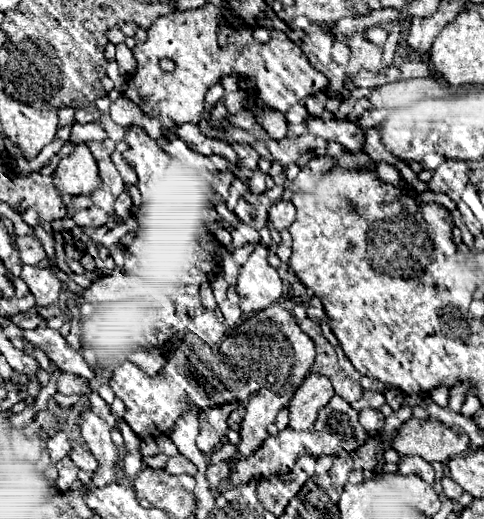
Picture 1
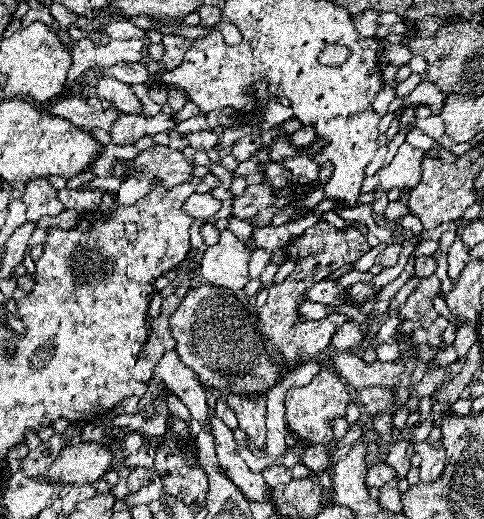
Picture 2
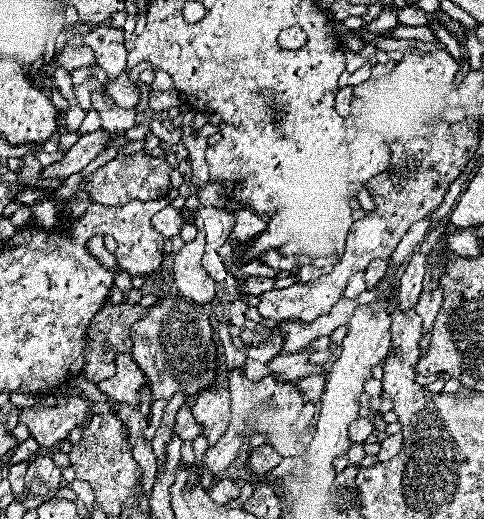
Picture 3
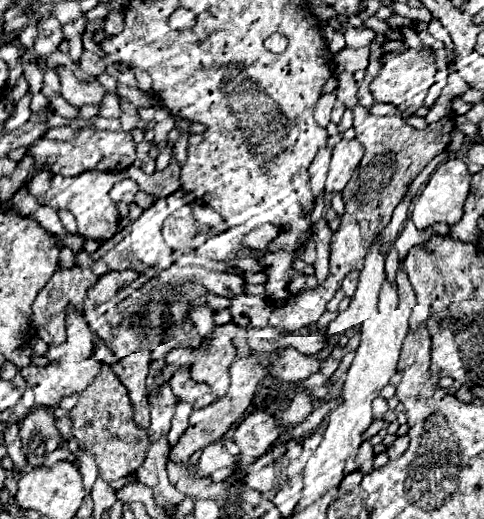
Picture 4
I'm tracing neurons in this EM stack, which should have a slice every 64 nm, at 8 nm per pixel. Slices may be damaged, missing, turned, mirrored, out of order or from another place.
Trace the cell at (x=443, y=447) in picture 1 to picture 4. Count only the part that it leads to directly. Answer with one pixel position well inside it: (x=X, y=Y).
(x=70, y=377)

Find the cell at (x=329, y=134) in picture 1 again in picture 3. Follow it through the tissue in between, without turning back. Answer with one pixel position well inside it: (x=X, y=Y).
(x=89, y=146)

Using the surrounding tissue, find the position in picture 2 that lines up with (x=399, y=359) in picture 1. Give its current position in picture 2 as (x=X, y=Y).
(x=101, y=381)

